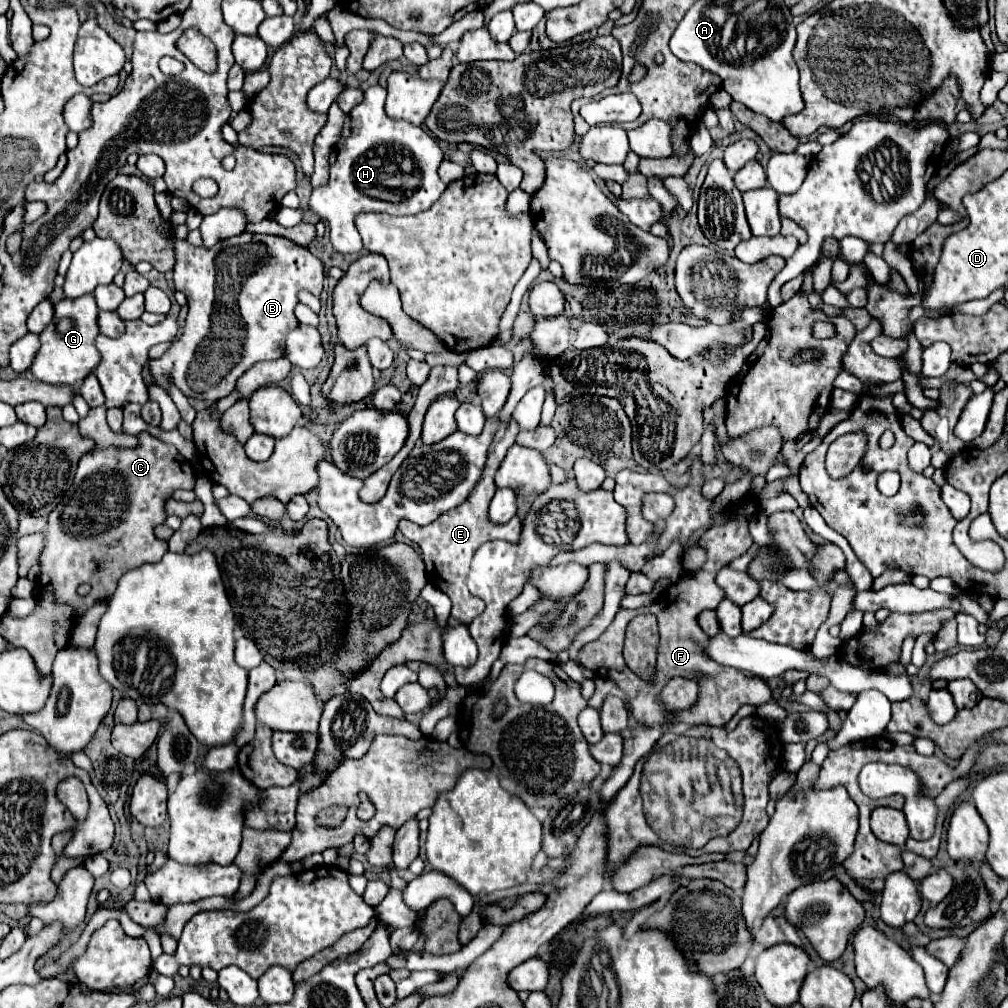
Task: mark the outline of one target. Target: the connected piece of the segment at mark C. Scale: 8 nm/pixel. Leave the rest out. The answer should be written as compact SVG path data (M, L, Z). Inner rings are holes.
M143 431L137 435L139 443L137 447L107 447L101 451L93 451L81 457L73 485L67 489L61 503L49 513L49 525L45 533L45 547L39 557L39 581L37 595L53 593L55 601L61 605L69 605L75 609L75 617L83 615L89 607L93 607L97 601L109 601L117 577L121 577L125 571L139 567L141 563L157 563L167 553L167 541L157 539L153 529L161 523L165 523L165 501L177 491L177 489L193 489L195 487L195 471L185 461L185 457L173 447L163 443L161 439L153 437L151 433ZM81 583L91 585L91 593L81 597L77 595L77 587Z

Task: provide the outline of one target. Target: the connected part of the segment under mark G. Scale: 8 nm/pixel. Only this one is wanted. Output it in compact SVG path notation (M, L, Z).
M83 295L79 299L61 299L55 305L53 321L39 335L41 349L35 355L29 371L37 381L49 385L77 385L83 381L99 363L99 351L95 347L95 337L99 335L97 327L97 303L93 295Z

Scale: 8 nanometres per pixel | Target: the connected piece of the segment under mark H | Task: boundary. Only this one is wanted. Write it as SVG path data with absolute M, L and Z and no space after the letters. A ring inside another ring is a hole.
M375 85L363 91L363 101L351 109L351 113L345 119L343 125L343 139L337 143L337 155L331 157L331 167L329 167L329 183L327 187L313 191L309 207L319 215L319 219L327 221L329 227L329 239L335 251L343 255L357 255L363 251L363 241L361 235L355 227L357 213L369 213L369 211L379 211L379 213L389 213L389 215L417 215L427 209L441 197L445 191L445 183L437 175L437 167L443 159L443 151L431 139L421 127L415 127L407 121L393 121L385 115L383 111L385 103L385 89Z

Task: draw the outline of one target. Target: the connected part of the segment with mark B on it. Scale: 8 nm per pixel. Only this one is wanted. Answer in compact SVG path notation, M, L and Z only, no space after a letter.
M241 233L237 237L229 237L227 241L219 241L215 247L211 249L205 249L205 247L195 247L195 245L189 245L187 241L181 241L181 239L167 239L173 249L175 249L175 267L173 267L173 279L175 279L175 289L185 293L187 295L187 301L189 301L189 315L185 319L185 327L183 327L183 335L179 337L179 341L173 341L173 345L169 347L169 351L161 357L161 359L155 359L151 361L151 371L153 375L157 377L157 381L165 387L165 375L169 375L173 379L173 383L187 395L187 397L195 397L195 399L209 399L209 401L219 401L223 397L227 397L233 387L235 387L235 381L249 369L253 367L255 363L259 361L273 361L273 359L281 359L285 355L285 339L287 339L287 333L299 325L297 317L293 315L293 309L295 305L299 303L297 301L297 293L299 291L309 291L313 295L321 295L321 289L323 289L323 277L325 277L325 271L323 271L323 263L311 255L309 251L305 251L303 247L295 245L293 241L285 239L285 237L277 237L277 235L259 235L259 233Z

